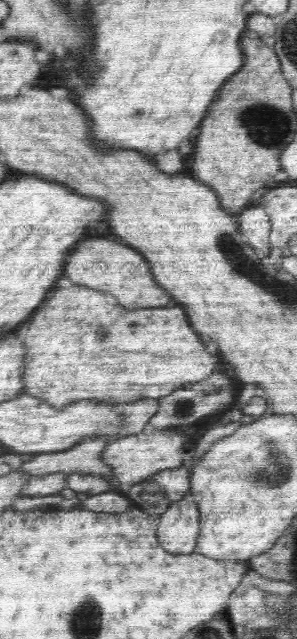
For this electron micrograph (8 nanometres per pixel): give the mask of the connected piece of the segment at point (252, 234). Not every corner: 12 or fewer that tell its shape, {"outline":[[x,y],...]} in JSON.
{"outline":[[251,204],[237,215],[247,245],[267,261],[271,224]]}

